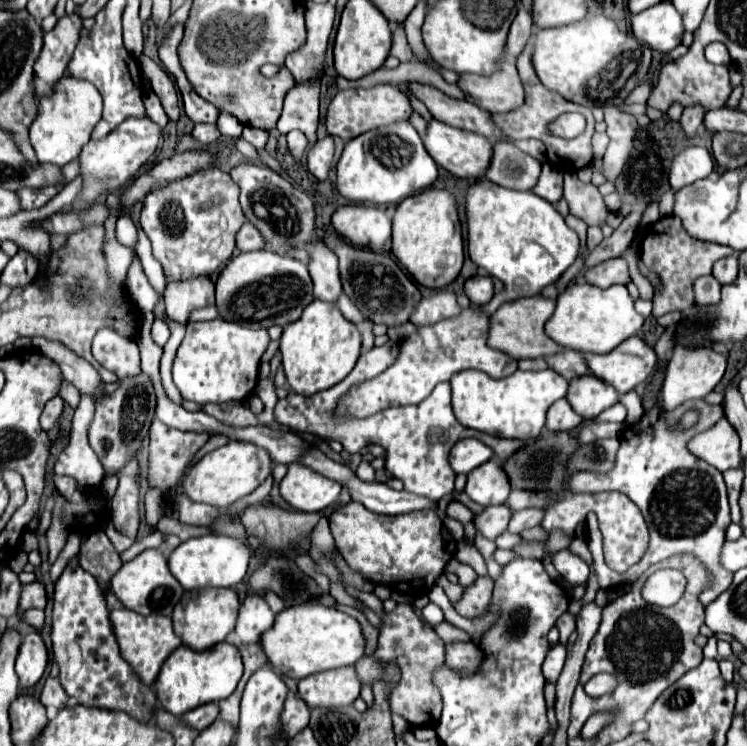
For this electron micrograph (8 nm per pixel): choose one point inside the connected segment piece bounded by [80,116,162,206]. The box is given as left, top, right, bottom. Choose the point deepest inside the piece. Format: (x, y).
(110, 163)

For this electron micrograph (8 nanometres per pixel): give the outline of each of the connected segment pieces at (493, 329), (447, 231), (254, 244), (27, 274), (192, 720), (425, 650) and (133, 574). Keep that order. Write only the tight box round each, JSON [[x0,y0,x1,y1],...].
[[488,296,562,358],[392,188,464,290],[236,222,266,252],[2,248,38,288],[182,702,218,730],[356,602,470,726],[110,548,184,616]]

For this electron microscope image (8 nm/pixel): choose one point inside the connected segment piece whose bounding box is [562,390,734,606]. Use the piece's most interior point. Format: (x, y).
(683, 499)

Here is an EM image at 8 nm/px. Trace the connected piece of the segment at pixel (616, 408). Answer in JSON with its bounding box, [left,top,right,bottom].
[594,404,626,422]

